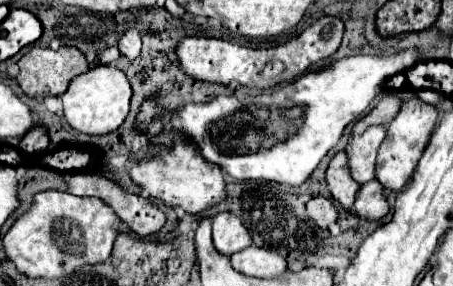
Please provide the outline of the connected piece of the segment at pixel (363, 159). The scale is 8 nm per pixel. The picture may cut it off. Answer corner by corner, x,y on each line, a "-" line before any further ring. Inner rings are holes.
377,125
377,127
369,127
363,135
355,137
349,147
349,169
353,179
357,179
357,183
367,183
375,179
375,157
379,151
379,145
385,139
387,129

